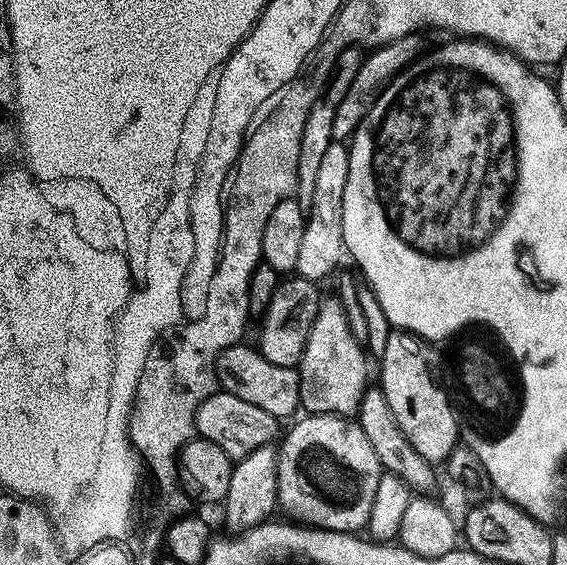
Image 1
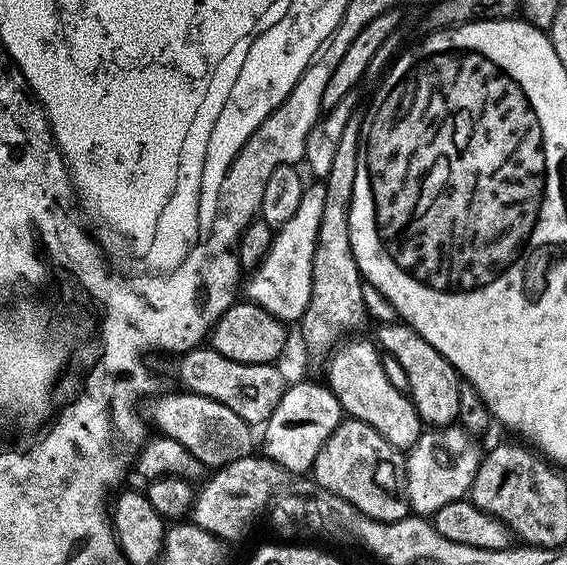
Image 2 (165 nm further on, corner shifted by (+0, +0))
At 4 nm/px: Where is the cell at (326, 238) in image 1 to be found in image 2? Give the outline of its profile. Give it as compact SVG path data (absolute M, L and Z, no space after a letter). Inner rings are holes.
M312 182L298 202L298 210L290 222L286 222L272 237L272 251L260 263L259 268L247 277L244 292L251 303L257 304L274 318L285 322L299 322L310 302L311 267L313 265L315 242L318 238L319 223L322 221L322 208L325 205L326 190L323 183Z

